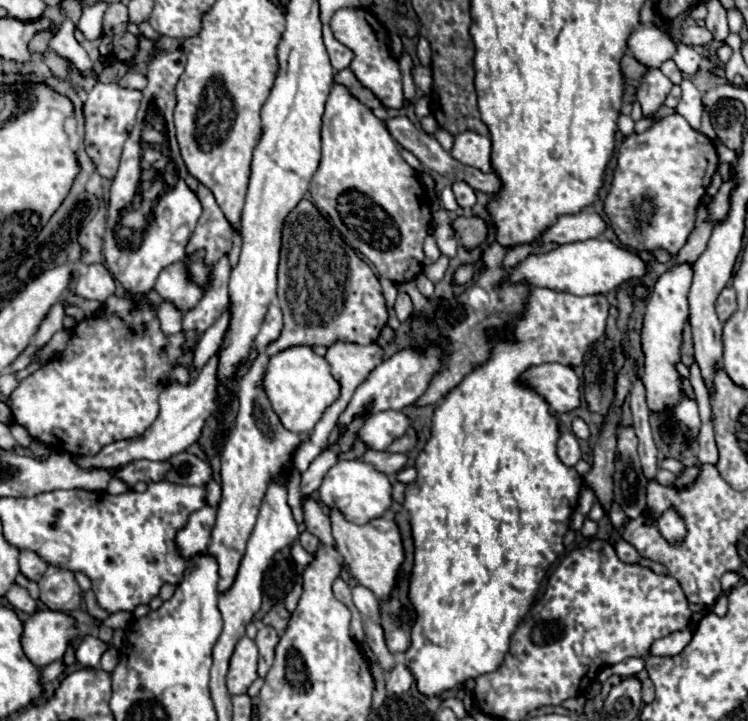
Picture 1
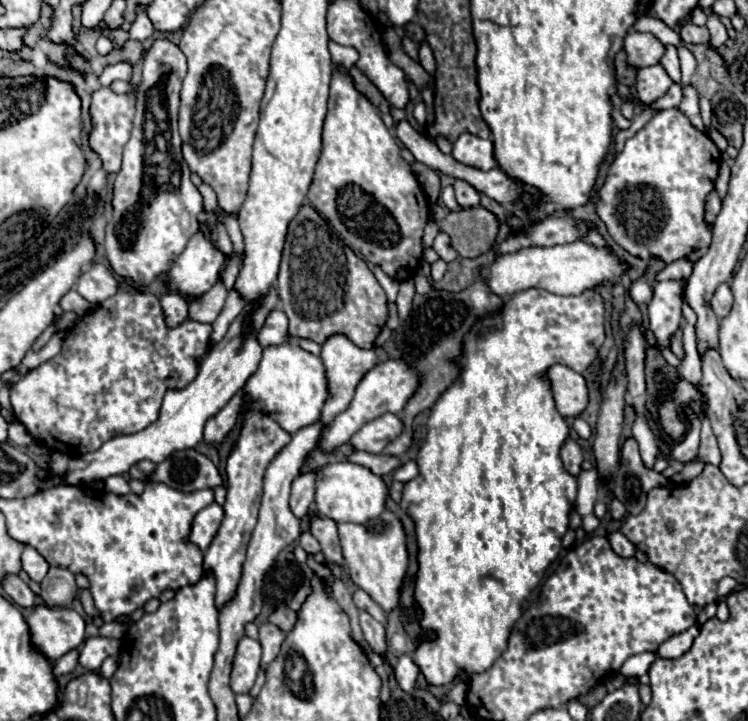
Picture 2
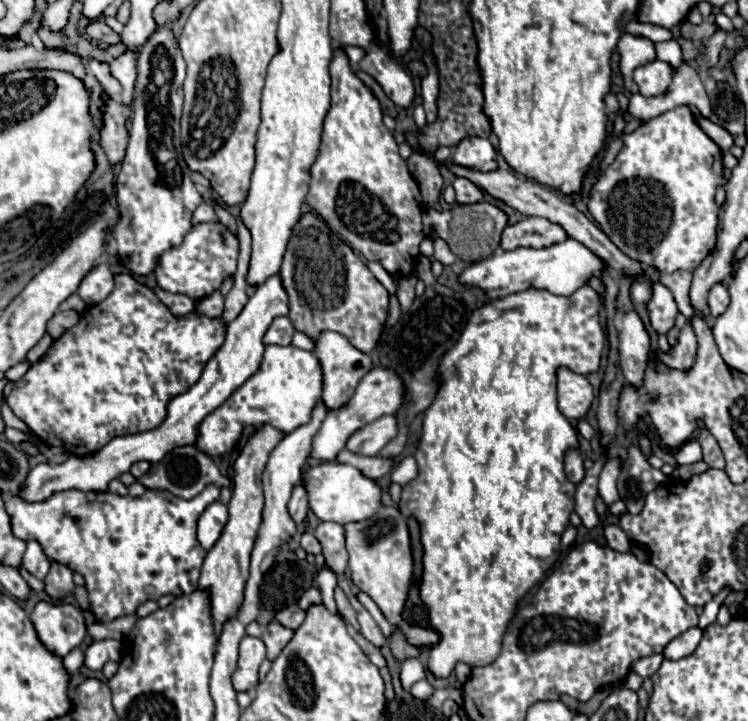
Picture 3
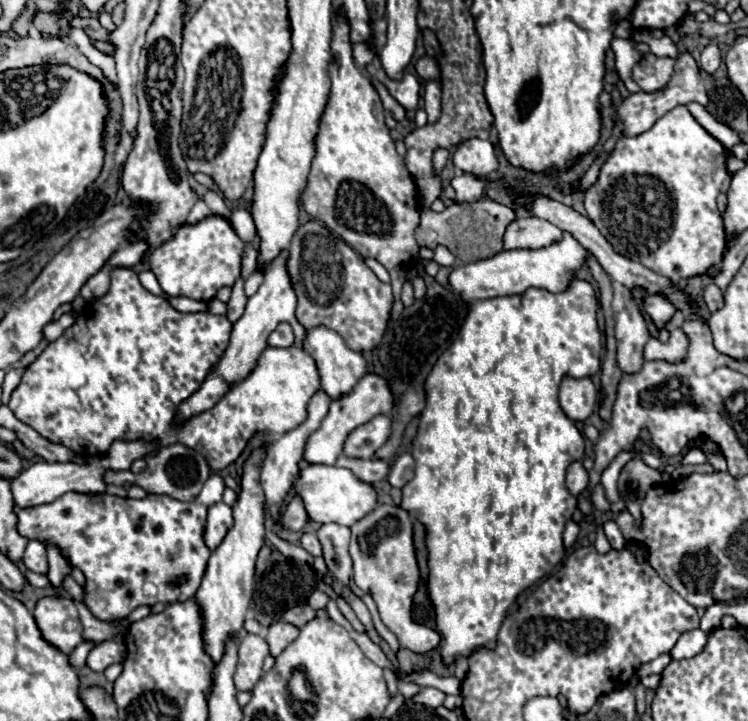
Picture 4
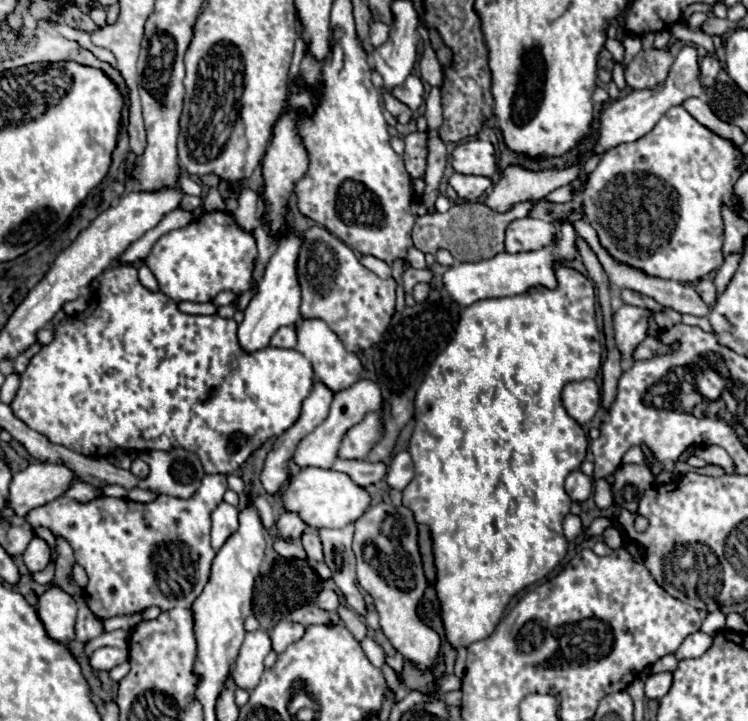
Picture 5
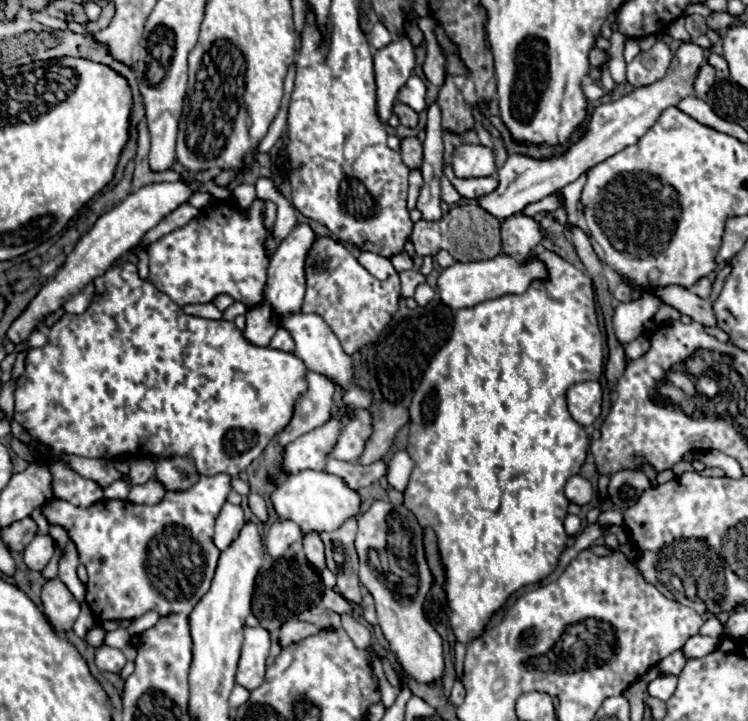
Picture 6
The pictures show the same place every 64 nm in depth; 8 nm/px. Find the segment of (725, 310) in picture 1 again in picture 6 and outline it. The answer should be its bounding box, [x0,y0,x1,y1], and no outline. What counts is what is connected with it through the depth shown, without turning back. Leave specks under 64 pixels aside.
[688,278,712,298]

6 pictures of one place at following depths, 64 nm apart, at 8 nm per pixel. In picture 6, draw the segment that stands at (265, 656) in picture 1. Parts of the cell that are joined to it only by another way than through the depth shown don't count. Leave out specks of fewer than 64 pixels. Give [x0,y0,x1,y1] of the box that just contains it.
[280,620,320,646]

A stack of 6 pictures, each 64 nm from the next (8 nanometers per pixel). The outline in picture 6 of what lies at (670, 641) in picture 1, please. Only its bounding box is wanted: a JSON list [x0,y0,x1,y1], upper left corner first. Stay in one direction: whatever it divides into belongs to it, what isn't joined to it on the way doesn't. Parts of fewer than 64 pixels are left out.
[684,636,720,658]

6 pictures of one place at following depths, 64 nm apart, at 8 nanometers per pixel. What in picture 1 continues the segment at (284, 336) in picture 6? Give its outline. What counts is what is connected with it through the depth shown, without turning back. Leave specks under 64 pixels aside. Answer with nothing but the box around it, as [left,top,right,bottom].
[254,304,284,352]

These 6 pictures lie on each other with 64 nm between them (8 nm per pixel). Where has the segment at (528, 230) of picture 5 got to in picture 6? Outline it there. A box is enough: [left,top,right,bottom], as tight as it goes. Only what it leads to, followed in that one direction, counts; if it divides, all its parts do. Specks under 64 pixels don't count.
[500,214,542,258]

